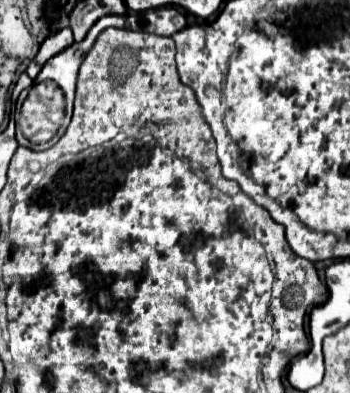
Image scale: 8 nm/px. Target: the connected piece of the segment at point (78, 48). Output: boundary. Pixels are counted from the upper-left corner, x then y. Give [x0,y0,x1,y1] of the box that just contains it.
[36,17,108,111]

